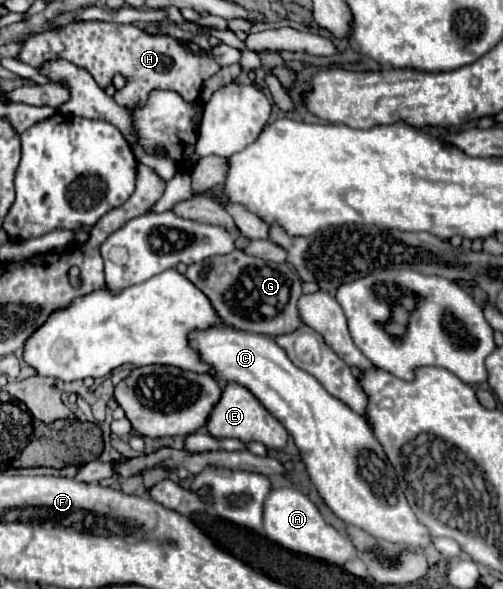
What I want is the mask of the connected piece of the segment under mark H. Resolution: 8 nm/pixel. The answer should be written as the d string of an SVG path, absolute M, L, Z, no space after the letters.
M78 21L56 31L40 33L28 39L20 53L18 61L28 63L36 69L42 67L44 61L66 59L72 61L76 67L86 69L100 87L112 85L116 73L120 73L128 83L124 89L119 89L113 99L122 106L129 108L143 107L148 101L150 91L176 91L186 103L198 99L200 89L206 79L220 71L218 61L212 55L212 47L206 33L198 33L192 43L196 43L202 51L192 53L186 45L170 35L150 35L136 25L124 23L104 23L104 21Z

